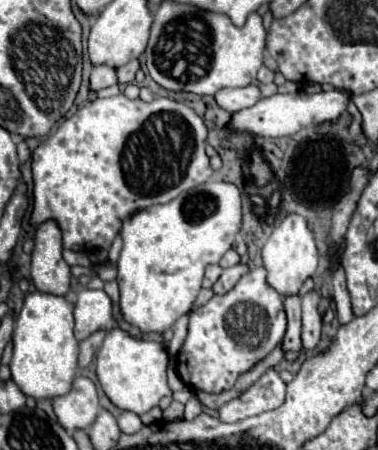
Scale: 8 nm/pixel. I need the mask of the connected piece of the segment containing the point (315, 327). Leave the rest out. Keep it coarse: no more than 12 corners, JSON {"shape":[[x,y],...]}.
{"shape":[[320,294],[302,298],[302,346],[314,350],[320,342]]}

